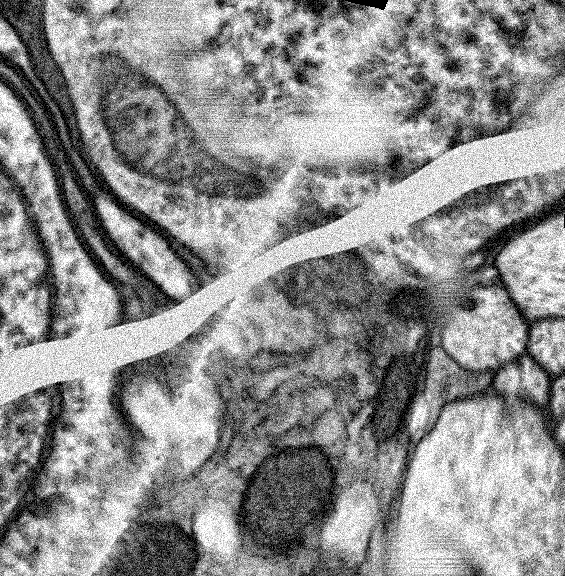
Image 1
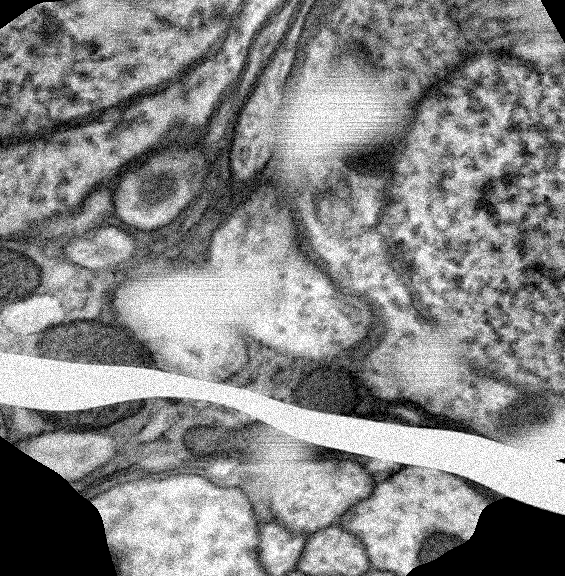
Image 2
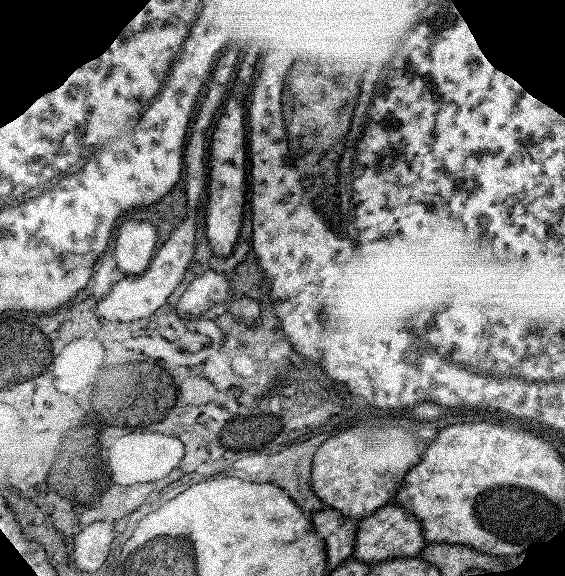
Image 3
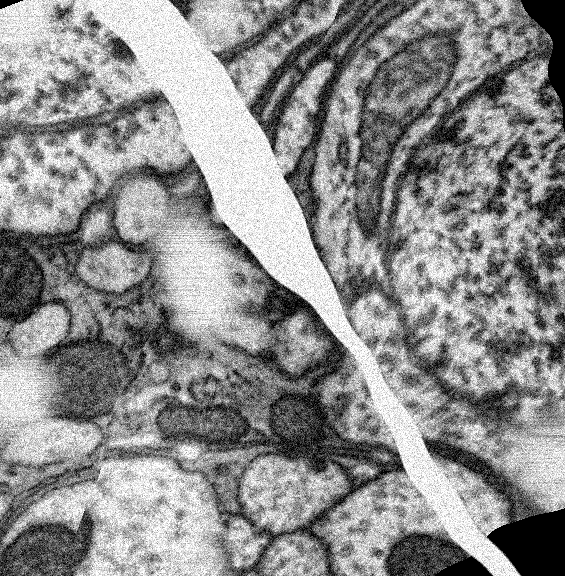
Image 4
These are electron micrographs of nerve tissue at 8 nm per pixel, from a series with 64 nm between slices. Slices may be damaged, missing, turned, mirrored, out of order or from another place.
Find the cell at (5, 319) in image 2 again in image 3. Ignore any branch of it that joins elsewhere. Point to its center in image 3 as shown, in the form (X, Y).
(76, 368)

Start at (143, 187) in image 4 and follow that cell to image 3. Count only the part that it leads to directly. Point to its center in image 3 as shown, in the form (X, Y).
(135, 245)

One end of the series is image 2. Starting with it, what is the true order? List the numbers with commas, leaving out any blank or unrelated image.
2, 4, 1, 3

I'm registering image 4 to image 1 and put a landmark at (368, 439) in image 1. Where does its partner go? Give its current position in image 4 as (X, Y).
(160, 407)

